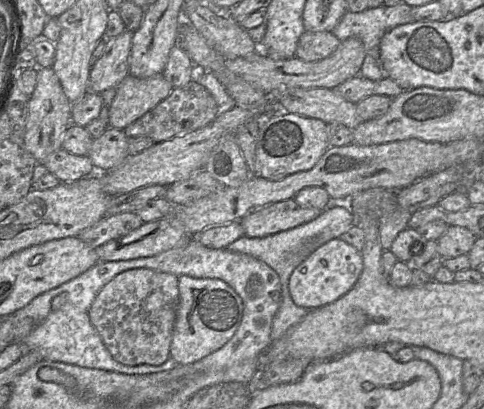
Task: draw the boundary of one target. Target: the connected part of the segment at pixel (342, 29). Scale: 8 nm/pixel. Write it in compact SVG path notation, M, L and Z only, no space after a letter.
M400 2L395 6L346 12L332 33L340 41L358 38L367 52L377 50L382 37L393 28L413 22L412 7Z

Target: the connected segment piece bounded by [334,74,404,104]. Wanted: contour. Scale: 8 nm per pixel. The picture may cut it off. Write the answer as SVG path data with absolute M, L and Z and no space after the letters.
M358 74L334 89L345 100L357 104L371 95L383 95L394 98L404 90L392 79L385 77L370 80Z

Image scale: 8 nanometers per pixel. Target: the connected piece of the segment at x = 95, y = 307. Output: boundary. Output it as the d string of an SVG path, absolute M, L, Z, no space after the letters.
M137 268L118 274L99 292L90 308L89 317L117 361L129 366L158 366L170 357L178 305L176 275Z

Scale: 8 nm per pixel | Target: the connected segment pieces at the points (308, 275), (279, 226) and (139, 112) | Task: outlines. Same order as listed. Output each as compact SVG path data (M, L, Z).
M335 238L319 247L297 266L290 277L290 294L300 307L309 310L320 308L345 295L355 285L362 270L362 254L342 238Z
M292 198L257 208L240 222L244 236L262 238L308 223L321 213L322 210L303 207Z
M128 74L116 88L109 108L109 127L124 130L168 97L173 89L162 74L149 78Z

